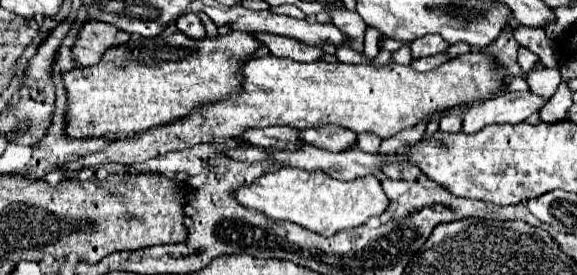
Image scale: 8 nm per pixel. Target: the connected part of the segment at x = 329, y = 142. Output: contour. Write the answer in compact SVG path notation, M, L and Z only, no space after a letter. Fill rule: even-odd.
M325 126L325 128L309 128L301 132L301 138L307 144L313 144L317 148L325 148L329 152L343 152L349 148L357 146L357 134L349 132L345 128L337 128L337 126Z

